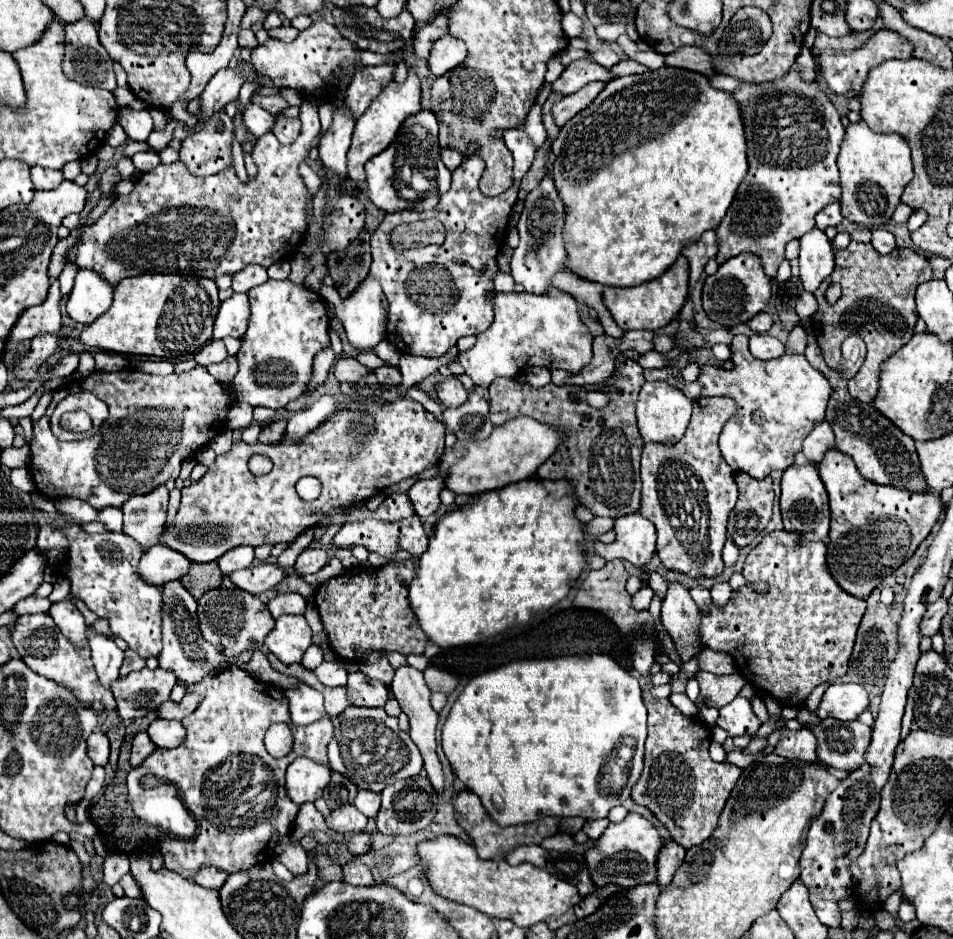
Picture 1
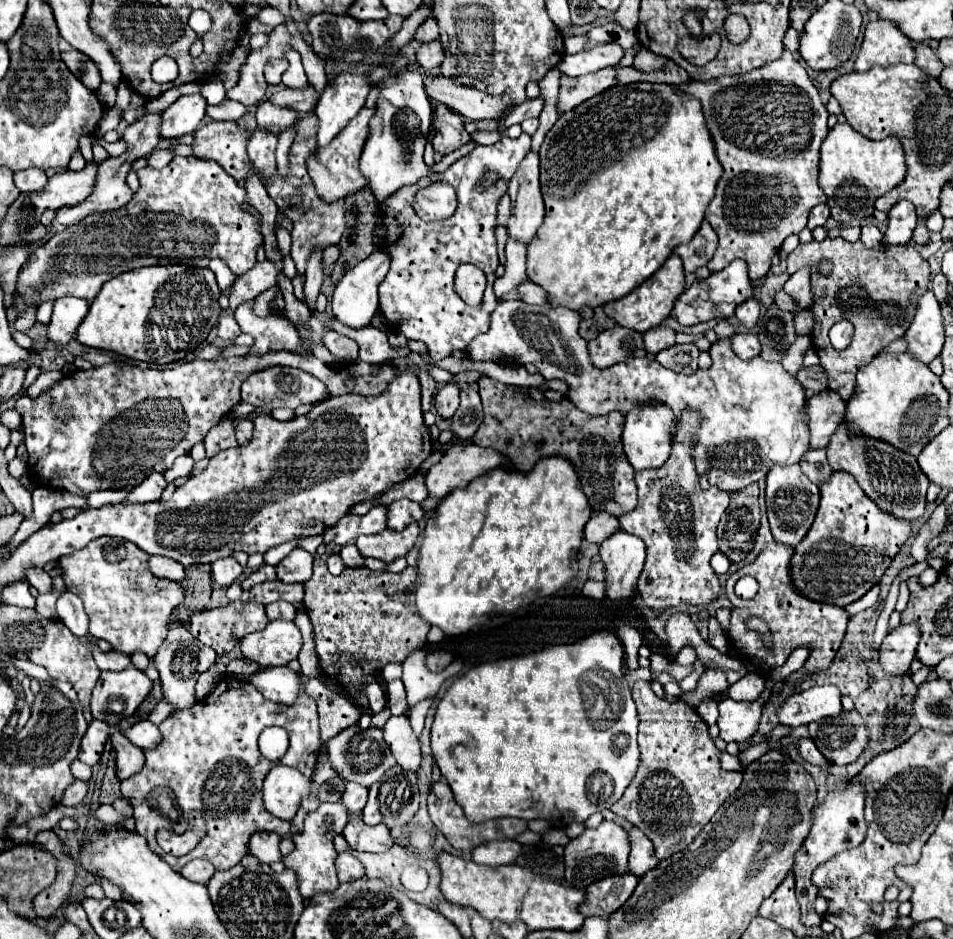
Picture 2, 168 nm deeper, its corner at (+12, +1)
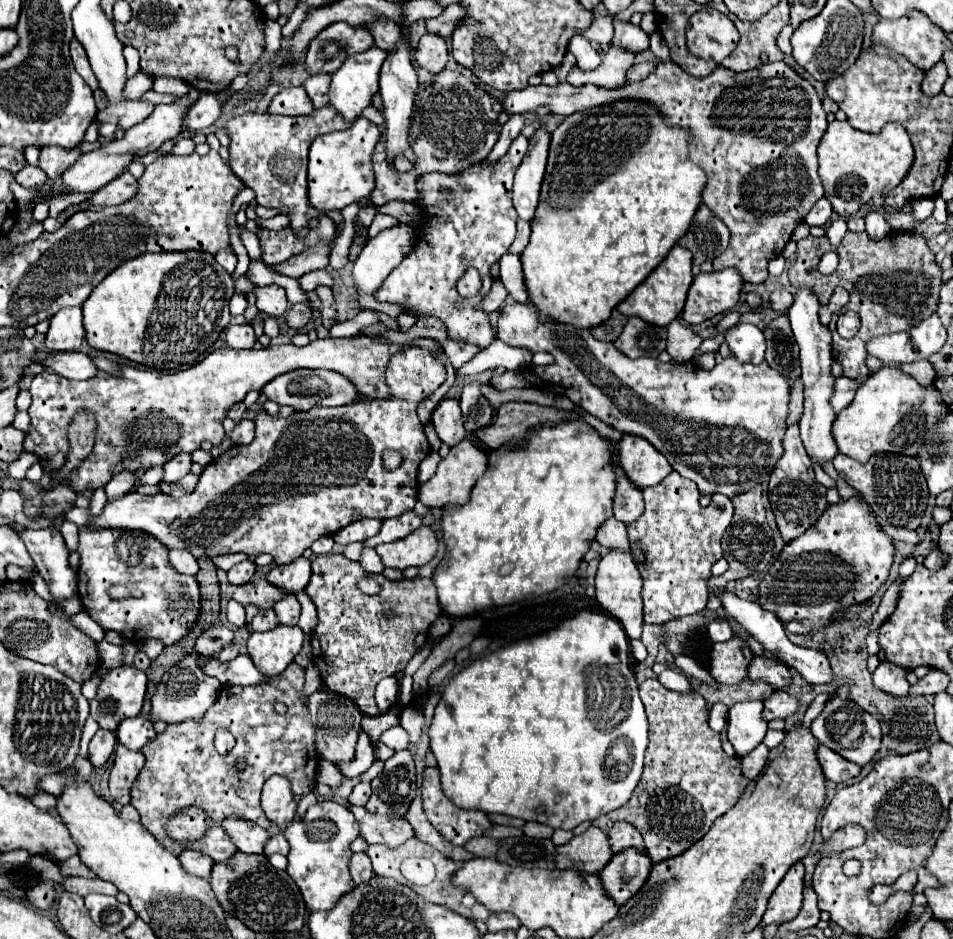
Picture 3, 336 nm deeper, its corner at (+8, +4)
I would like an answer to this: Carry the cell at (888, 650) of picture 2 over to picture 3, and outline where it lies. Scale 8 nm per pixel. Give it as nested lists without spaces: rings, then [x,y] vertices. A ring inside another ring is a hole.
[[[882,662],[874,676],[872,676],[872,682],[876,688],[880,688],[882,692],[890,692],[890,696],[896,696],[896,698],[902,698],[908,694],[908,680],[904,676],[904,668],[896,666],[896,664],[890,664],[890,662]]]

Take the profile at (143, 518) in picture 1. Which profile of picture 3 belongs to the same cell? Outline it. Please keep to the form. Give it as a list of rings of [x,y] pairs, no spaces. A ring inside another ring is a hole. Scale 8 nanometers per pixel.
[[[186,452],[176,454],[164,466],[164,482],[178,482],[180,478],[184,478],[190,472],[190,466],[192,466],[190,454],[186,454]]]

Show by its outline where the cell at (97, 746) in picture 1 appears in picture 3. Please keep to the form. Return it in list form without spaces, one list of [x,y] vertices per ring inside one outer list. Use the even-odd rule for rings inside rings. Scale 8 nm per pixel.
[[[98,730],[88,746],[88,760],[94,768],[100,768],[106,764],[106,760],[112,756],[116,748],[116,736],[110,730]]]

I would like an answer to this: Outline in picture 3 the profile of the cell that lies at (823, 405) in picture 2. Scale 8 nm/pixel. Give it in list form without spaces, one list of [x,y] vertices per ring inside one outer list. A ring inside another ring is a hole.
[[[842,376],[842,378],[836,380],[836,388],[834,388],[834,396],[832,396],[832,408],[834,408],[834,412],[844,410],[852,402],[852,398],[856,394],[856,388],[860,388],[860,384],[862,382],[856,382],[856,380],[846,378],[846,376]]]

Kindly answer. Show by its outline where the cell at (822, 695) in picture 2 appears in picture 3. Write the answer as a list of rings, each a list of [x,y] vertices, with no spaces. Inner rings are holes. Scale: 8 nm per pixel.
[[[774,690],[764,700],[764,720],[770,722],[772,718],[788,718],[798,710],[798,700],[792,698],[786,690]]]

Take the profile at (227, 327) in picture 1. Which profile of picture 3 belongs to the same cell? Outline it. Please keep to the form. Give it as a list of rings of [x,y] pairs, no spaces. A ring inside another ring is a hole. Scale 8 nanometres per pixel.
[[[236,324],[236,326],[228,326],[226,330],[226,342],[232,348],[244,348],[250,350],[256,344],[256,334],[252,330],[250,324]]]

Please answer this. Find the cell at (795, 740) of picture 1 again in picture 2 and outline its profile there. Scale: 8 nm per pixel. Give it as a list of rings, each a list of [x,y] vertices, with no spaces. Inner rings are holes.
[[[802,737],[802,739],[796,739],[796,749],[800,753],[800,757],[812,765],[818,765],[818,767],[828,767],[830,763],[824,759],[824,755],[818,751],[818,747],[814,745],[814,741],[810,737]]]

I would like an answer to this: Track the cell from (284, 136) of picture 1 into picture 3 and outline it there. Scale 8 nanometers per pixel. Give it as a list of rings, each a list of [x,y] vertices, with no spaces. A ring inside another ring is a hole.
[[[302,86],[298,88],[286,88],[282,92],[278,92],[272,98],[272,104],[268,108],[270,114],[282,114],[282,116],[304,116],[308,112],[312,112],[312,100],[308,100],[308,94],[304,92]]]

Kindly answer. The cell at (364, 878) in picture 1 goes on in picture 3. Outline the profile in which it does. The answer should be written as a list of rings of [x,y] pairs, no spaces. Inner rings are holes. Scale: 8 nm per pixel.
[[[354,854],[352,860],[350,860],[350,874],[354,878],[356,884],[362,884],[362,882],[368,882],[374,872],[372,872],[372,864],[368,860],[366,854]]]

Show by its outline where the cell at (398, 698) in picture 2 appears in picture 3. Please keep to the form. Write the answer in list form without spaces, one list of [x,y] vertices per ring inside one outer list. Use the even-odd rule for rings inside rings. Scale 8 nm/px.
[[[404,676],[400,682],[400,704],[408,704],[412,700],[412,678]]]

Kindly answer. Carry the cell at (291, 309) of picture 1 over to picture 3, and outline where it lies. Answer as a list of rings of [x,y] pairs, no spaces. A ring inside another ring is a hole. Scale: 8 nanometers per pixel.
[[[294,370],[286,372],[272,382],[268,382],[262,392],[268,400],[280,404],[280,406],[292,406],[294,410],[310,410],[314,406],[346,406],[360,400],[360,392],[356,392],[356,386],[346,380],[346,376],[332,372],[332,370]]]

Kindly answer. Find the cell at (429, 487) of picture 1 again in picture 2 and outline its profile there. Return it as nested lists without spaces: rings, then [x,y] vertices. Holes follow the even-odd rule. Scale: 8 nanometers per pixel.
[[[398,499],[388,505],[388,527],[396,529],[396,531],[404,529],[408,523],[420,521],[422,517],[424,517],[424,509],[416,501]]]

